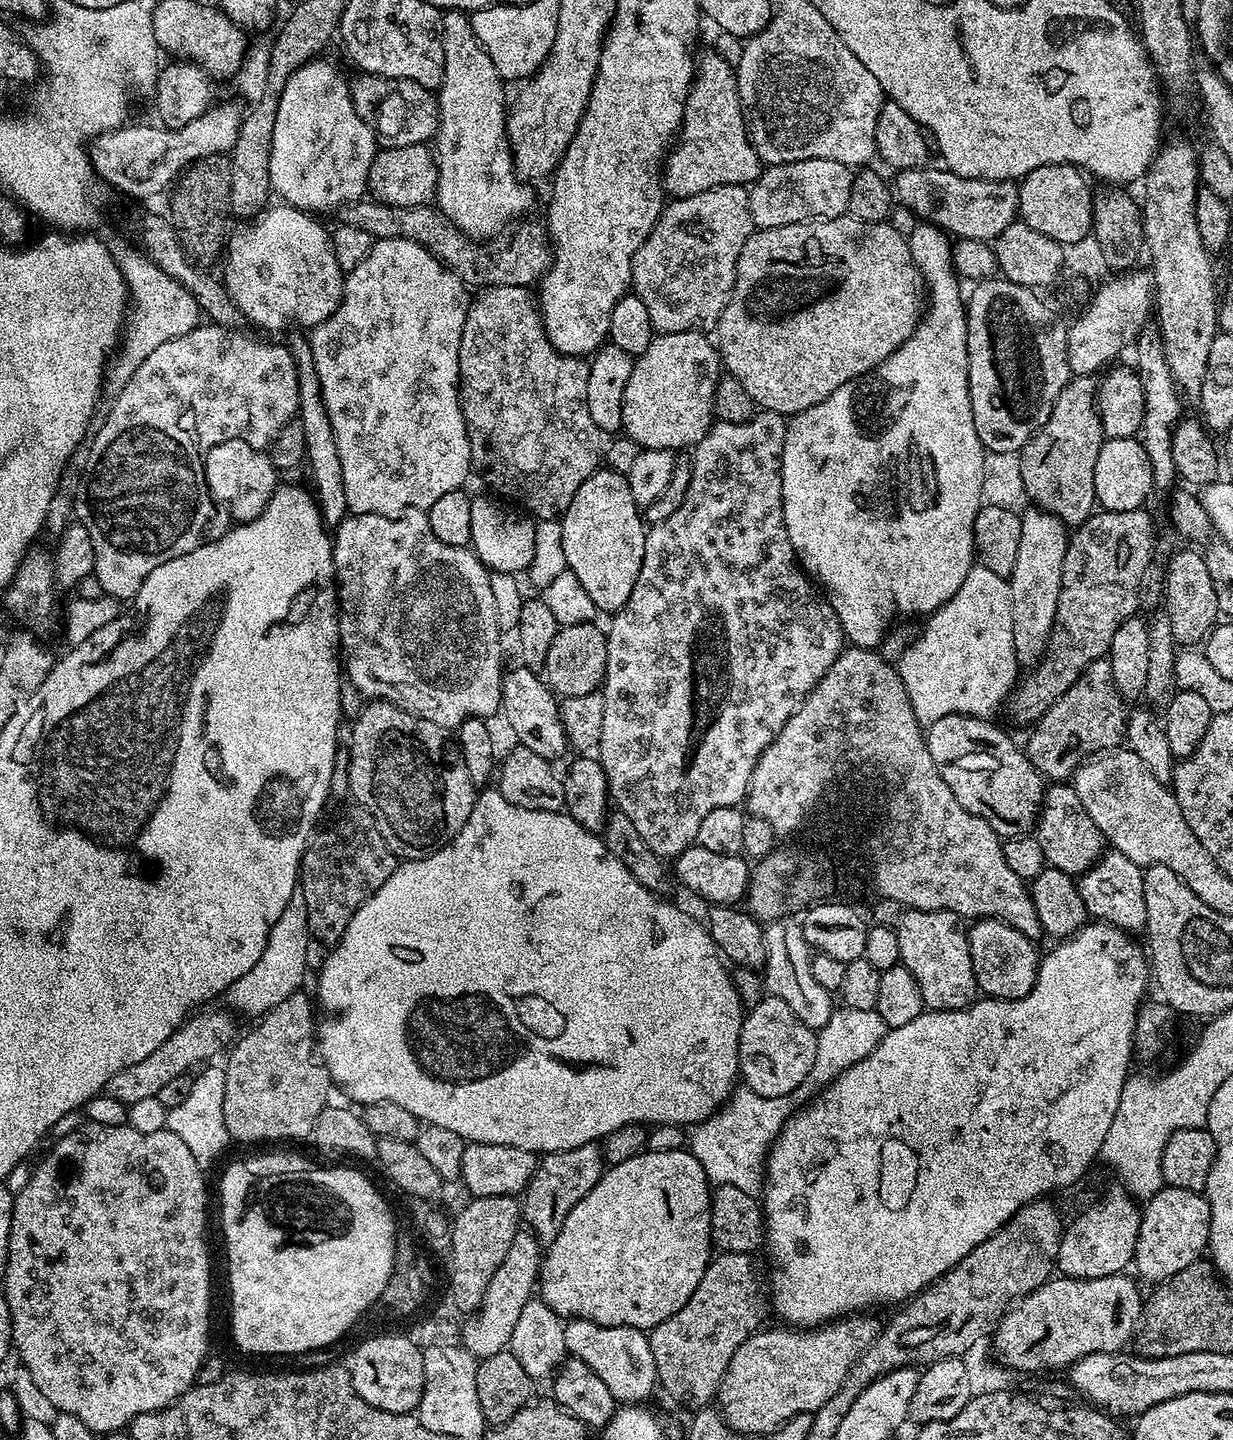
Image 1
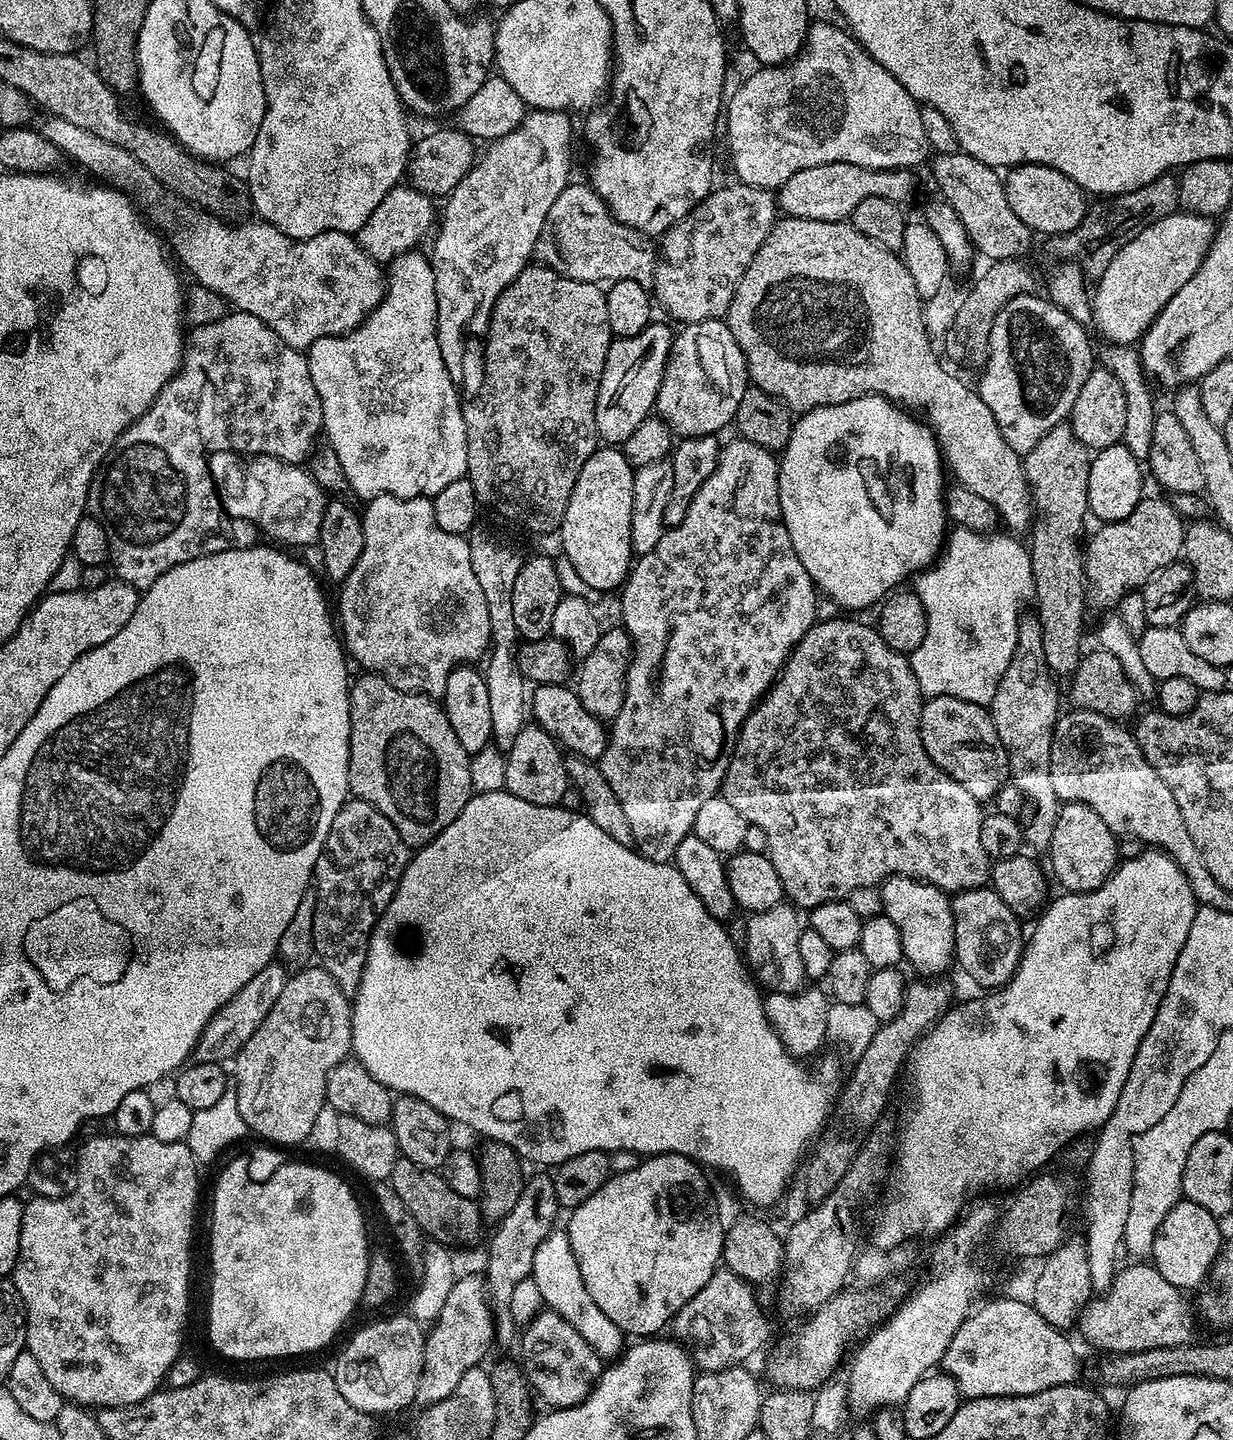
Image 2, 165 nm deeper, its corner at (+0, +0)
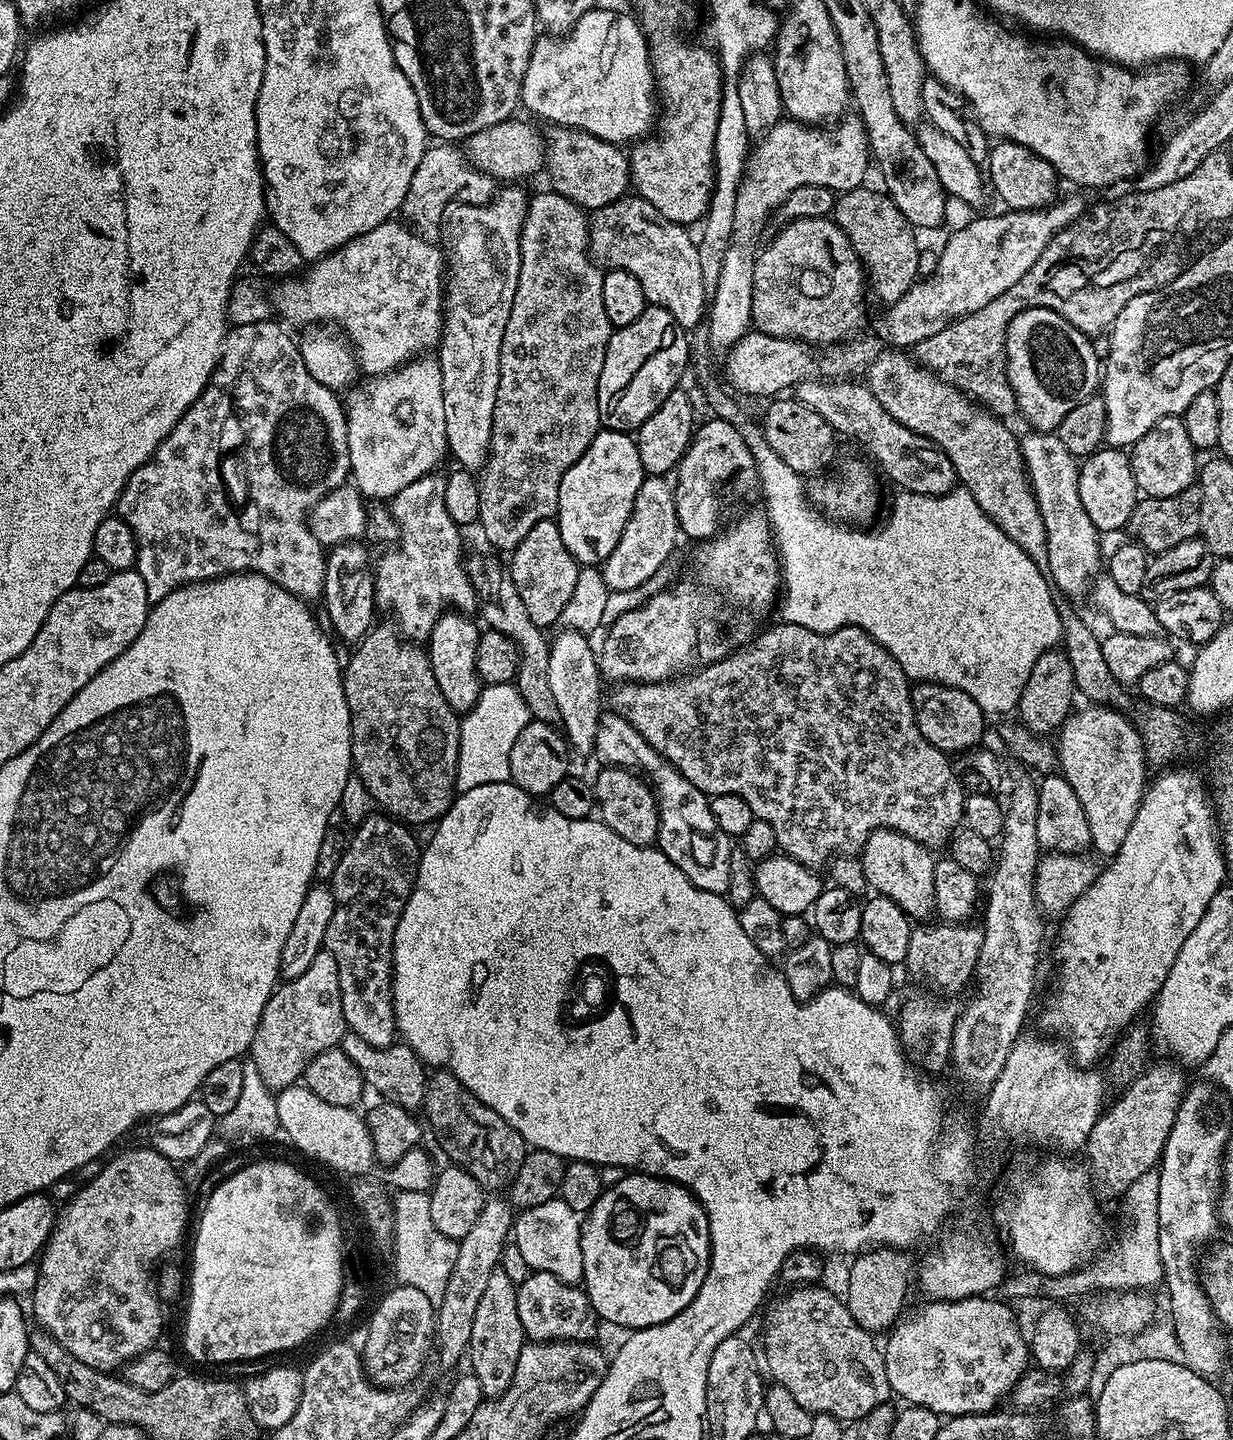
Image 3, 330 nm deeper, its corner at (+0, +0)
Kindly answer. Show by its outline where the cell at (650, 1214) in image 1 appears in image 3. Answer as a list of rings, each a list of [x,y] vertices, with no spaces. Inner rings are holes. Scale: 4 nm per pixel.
[[[626,1174],[622,1178],[622,1182],[618,1182],[613,1188],[605,1188],[601,1192],[598,1202],[594,1202],[592,1209],[583,1217],[580,1245],[582,1246],[582,1270],[584,1271],[582,1287],[584,1293],[590,1298],[597,1317],[603,1323],[605,1320],[608,1324],[617,1324],[620,1328],[628,1328],[624,1330],[658,1326],[670,1318],[674,1318],[674,1314],[686,1310],[686,1306],[690,1306],[690,1302],[694,1302],[694,1294],[698,1294],[698,1290],[706,1278],[708,1260],[712,1257],[708,1219],[704,1213],[704,1207],[698,1203],[695,1196],[680,1184],[674,1184],[670,1180],[661,1180],[658,1176],[645,1176],[643,1174]]]

